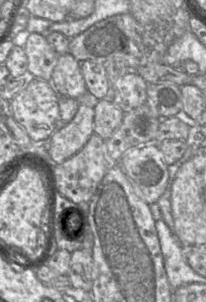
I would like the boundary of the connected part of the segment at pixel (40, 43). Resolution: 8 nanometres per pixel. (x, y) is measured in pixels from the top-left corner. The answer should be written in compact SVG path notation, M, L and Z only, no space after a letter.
M30 33L23 46L28 61L28 71L37 79L50 81L59 53L47 41L46 36Z

